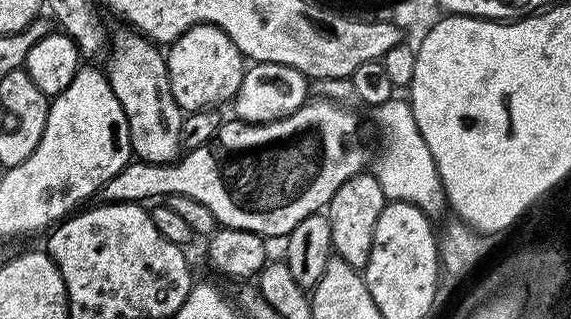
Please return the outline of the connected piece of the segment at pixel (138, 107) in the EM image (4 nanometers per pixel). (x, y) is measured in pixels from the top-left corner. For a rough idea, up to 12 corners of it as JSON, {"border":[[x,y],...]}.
{"border":[[132,28],[112,34],[105,72],[133,155],[182,154],[185,116],[168,60]]}

